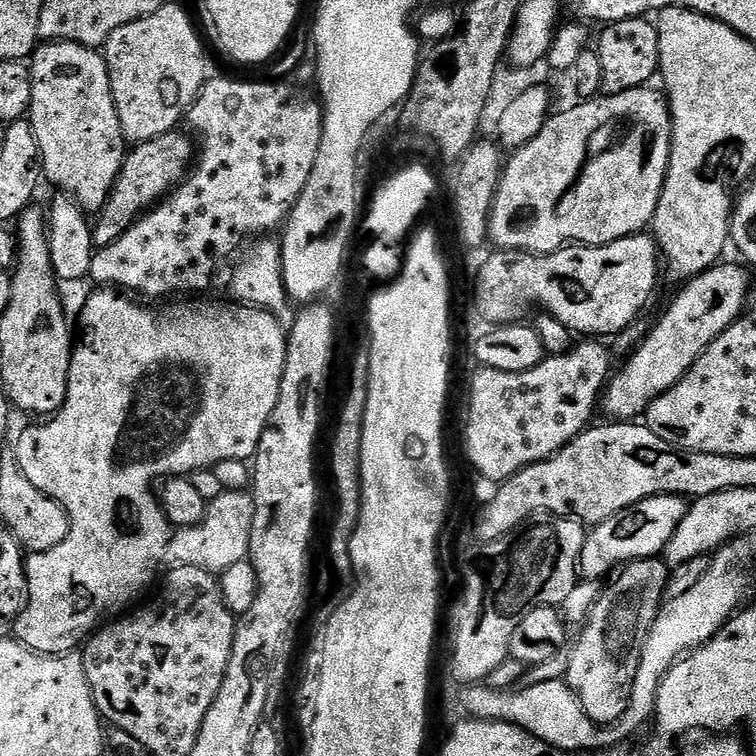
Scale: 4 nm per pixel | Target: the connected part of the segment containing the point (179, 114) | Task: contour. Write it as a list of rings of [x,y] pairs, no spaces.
[[[166,2],[158,10],[154,10],[154,14],[146,14],[146,18],[138,18],[126,26],[118,26],[118,30],[114,30],[114,34],[110,34],[110,38],[102,45],[102,55],[108,63],[118,120],[122,122],[125,141],[132,146],[173,131],[179,125],[176,123],[187,117],[188,109],[210,79],[208,60],[204,57],[204,44],[200,41],[187,10],[172,2]]]

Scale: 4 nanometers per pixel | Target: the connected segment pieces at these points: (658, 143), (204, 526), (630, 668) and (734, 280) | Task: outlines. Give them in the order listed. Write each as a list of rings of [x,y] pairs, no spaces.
[[[652,86],[631,88],[625,92],[613,92],[601,95],[599,98],[576,102],[573,108],[565,112],[549,115],[548,121],[542,126],[542,130],[536,137],[515,149],[507,157],[504,170],[500,173],[500,185],[496,191],[496,197],[492,203],[492,217],[488,234],[491,243],[500,250],[514,252],[556,252],[561,246],[568,246],[575,242],[580,246],[594,244],[609,244],[615,240],[621,240],[627,236],[643,233],[649,227],[658,210],[658,198],[662,194],[662,186],[666,182],[668,163],[670,162],[670,150],[672,149],[672,112],[668,108],[668,102],[663,91],[655,92]]]
[[[226,490],[221,496],[210,501],[201,524],[179,529],[173,535],[170,549],[171,563],[198,566],[213,574],[223,574],[230,566],[234,566],[234,562],[248,559],[253,522],[254,506],[251,495],[244,490]]]
[[[660,558],[625,563],[611,575],[603,587],[594,610],[583,625],[584,633],[581,634],[580,641],[574,644],[573,660],[570,662],[566,682],[569,689],[582,702],[586,714],[590,715],[592,721],[602,726],[616,721],[629,705],[632,684],[637,676],[638,663],[641,662],[645,640],[666,598],[669,573],[669,565]]]
[[[725,262],[717,263],[715,266],[708,268],[702,274],[698,274],[697,276],[692,277],[691,280],[687,281],[683,285],[684,288],[680,293],[677,294],[676,297],[672,300],[672,305],[669,306],[668,309],[665,310],[664,313],[660,316],[660,321],[655,325],[654,323],[649,327],[647,336],[644,337],[643,342],[641,344],[637,344],[635,348],[632,349],[630,355],[627,357],[628,360],[624,365],[617,367],[615,369],[614,375],[609,379],[603,393],[602,393],[602,412],[605,412],[605,417],[611,418],[616,422],[632,422],[637,418],[643,417],[645,413],[647,413],[648,407],[652,405],[662,394],[666,394],[666,390],[670,390],[675,386],[679,380],[688,373],[690,370],[690,366],[694,366],[694,362],[698,357],[705,352],[706,349],[711,346],[715,340],[717,340],[720,335],[733,324],[739,316],[744,315],[746,309],[749,307],[750,301],[748,301],[748,272],[749,269],[747,267],[741,266],[739,263],[736,264],[724,264]]]

